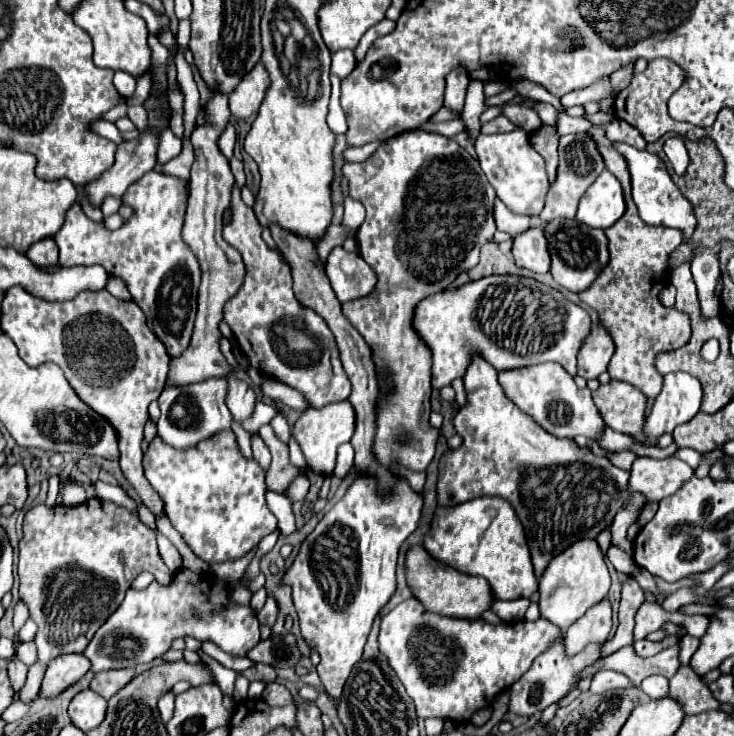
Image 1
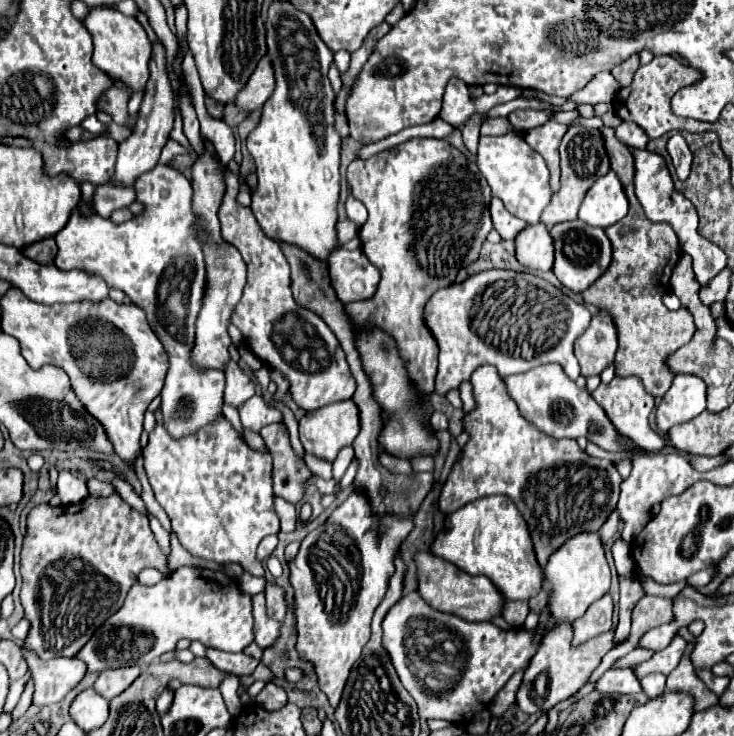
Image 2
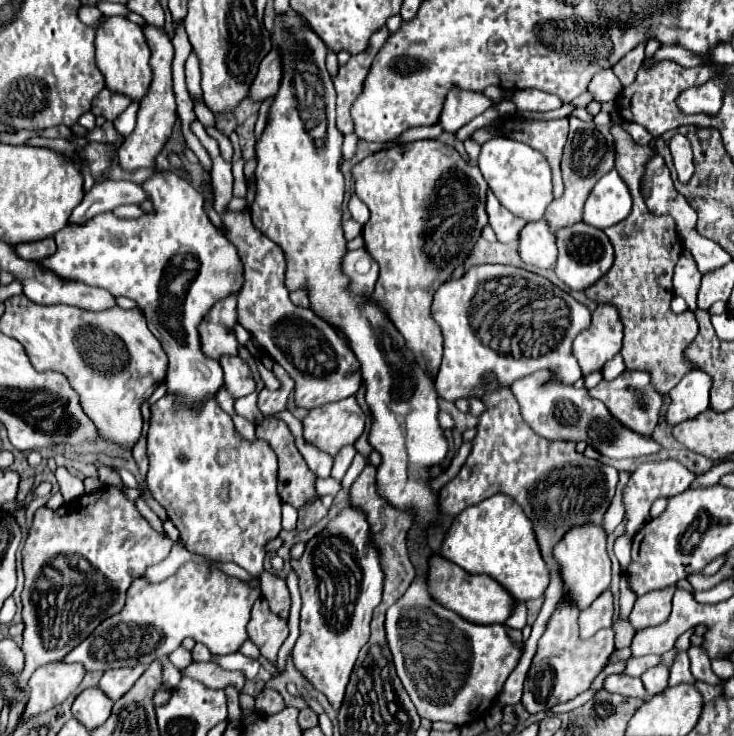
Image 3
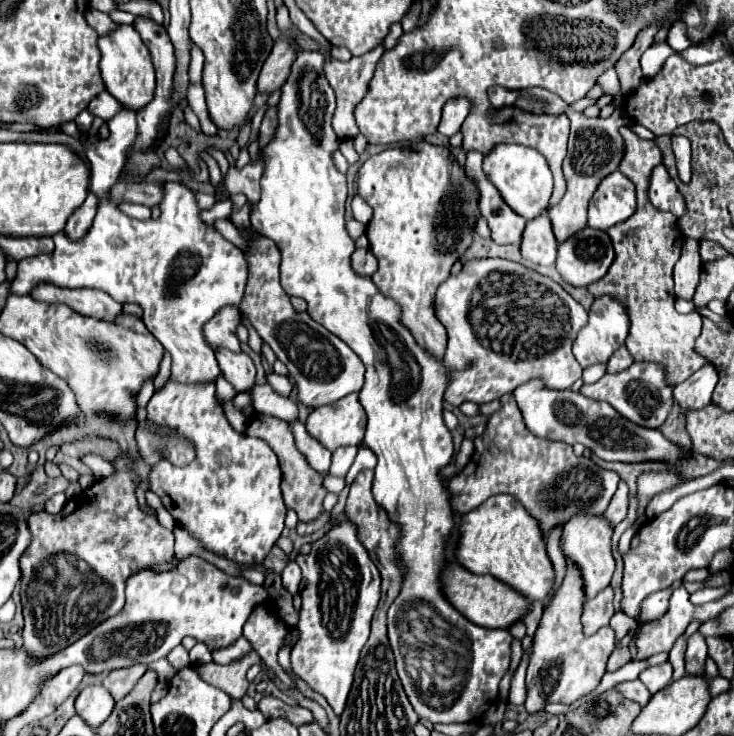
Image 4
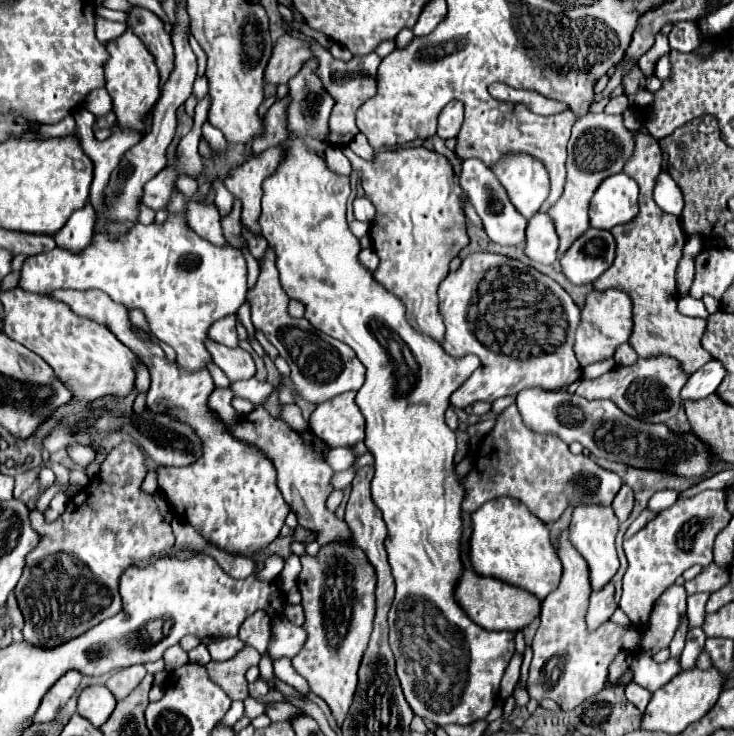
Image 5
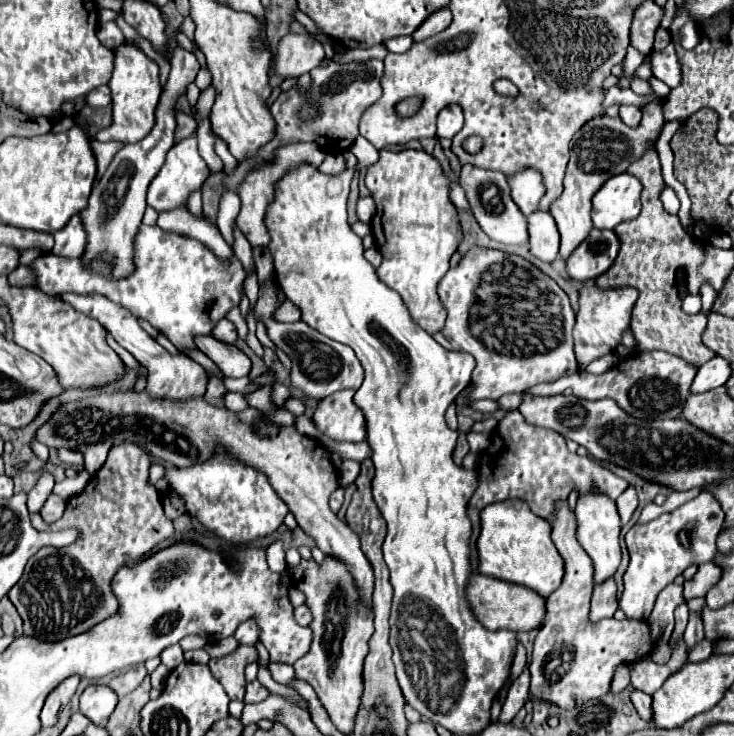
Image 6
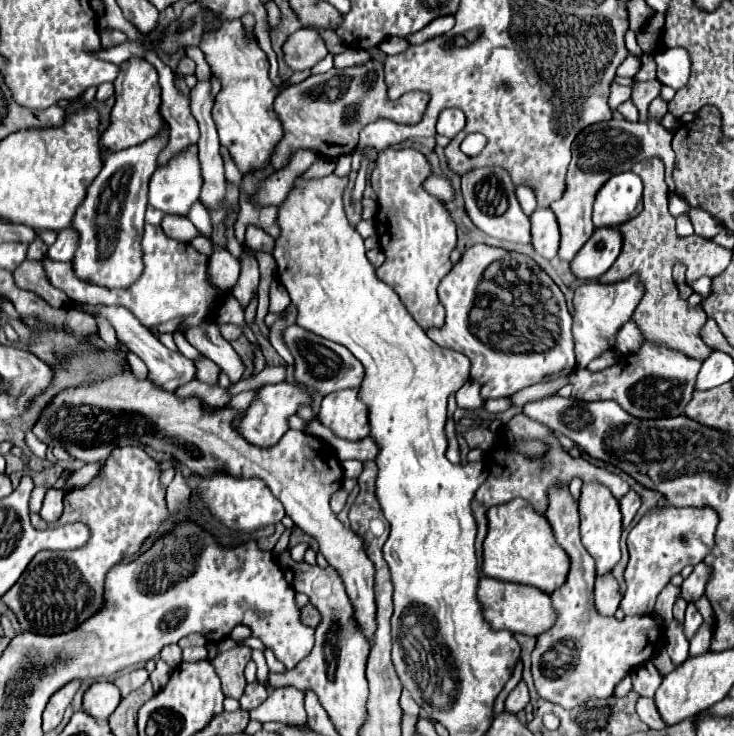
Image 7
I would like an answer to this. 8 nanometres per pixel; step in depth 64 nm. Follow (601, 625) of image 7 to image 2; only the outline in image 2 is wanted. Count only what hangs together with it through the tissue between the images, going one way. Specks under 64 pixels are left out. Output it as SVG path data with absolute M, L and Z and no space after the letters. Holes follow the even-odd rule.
M554 622L554 628L542 638L536 656L524 674L524 682L518 690L518 706L526 714L548 712L558 702L574 696L598 668L602 656L614 648L614 630L604 632L586 644L572 646L572 622Z

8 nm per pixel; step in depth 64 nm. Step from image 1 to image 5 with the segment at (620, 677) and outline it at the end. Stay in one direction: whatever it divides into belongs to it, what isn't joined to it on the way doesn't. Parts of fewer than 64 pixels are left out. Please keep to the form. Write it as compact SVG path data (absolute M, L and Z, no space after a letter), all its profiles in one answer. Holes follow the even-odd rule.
M630 682L628 686L626 686L626 698L644 714L646 712L646 706L648 706L648 702L650 702L650 692L648 690L644 690L642 686L638 686L638 684L634 684L634 682Z

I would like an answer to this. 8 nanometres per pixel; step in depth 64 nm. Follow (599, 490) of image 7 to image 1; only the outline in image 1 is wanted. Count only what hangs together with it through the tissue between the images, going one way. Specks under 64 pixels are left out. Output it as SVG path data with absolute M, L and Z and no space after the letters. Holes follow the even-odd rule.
M580 540L572 548L560 552L556 560L550 560L544 576L540 578L540 616L556 624L558 628L568 628L580 616L586 614L590 606L604 600L610 590L610 574L604 562L604 554L596 540Z

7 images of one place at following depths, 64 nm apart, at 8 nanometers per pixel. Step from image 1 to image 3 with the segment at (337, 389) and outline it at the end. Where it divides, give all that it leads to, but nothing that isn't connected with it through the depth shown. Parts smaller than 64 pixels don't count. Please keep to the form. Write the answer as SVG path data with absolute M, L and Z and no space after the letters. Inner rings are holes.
M194 120L190 130L198 136L206 152L210 154L214 168L212 168L212 188L214 188L214 208L220 214L226 238L238 248L238 254L244 262L244 286L238 298L238 324L242 324L262 346L266 354L270 354L284 370L294 378L294 400L296 406L312 410L316 406L338 402L348 396L354 396L362 384L362 370L360 362L356 360L354 352L340 340L334 328L330 328L324 320L320 320L312 310L294 306L288 298L288 290L284 286L284 272L286 260L284 252L278 244L266 238L260 230L254 228L250 214L244 212L224 212L228 200L232 198L232 164L224 162L220 156L218 142L210 138L204 126Z

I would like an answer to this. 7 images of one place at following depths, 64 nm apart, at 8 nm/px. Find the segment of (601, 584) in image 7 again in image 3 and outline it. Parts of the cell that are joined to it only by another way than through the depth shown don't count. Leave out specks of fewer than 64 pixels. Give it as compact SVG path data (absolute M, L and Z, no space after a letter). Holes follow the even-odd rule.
M604 590L588 608L580 612L578 624L580 624L580 636L590 638L594 636L600 628L610 628L612 626L612 592Z

